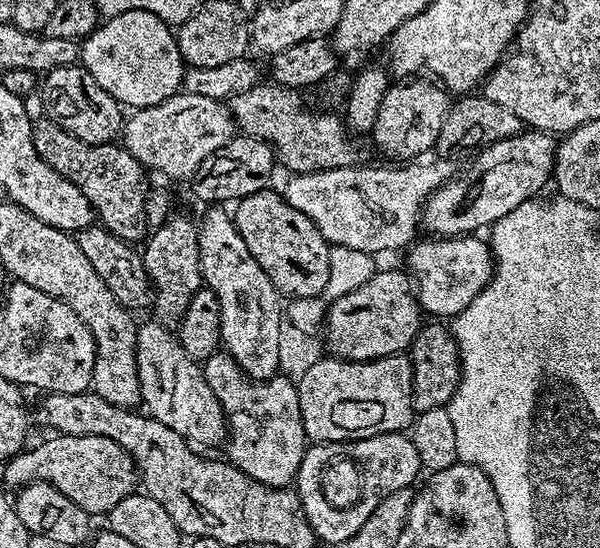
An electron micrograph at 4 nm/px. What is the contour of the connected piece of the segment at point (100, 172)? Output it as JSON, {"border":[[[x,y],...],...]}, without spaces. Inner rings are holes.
{"border":[[[50,121],[36,122],[31,140],[39,156],[53,170],[75,183],[77,189],[81,189],[81,193],[91,202],[92,212],[102,226],[112,231],[118,239],[136,241],[135,239],[144,238],[149,227],[146,219],[148,172],[125,147],[114,142],[86,143]]]}

